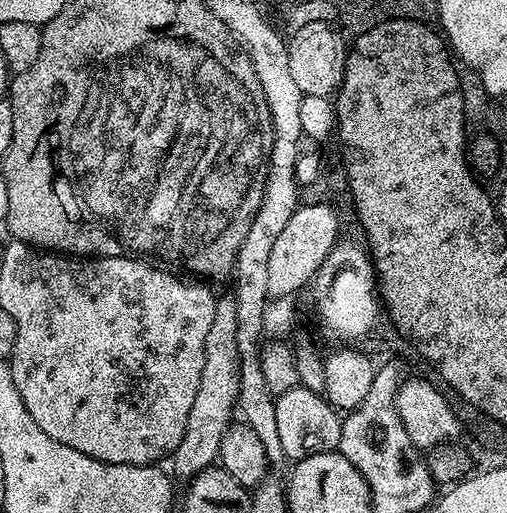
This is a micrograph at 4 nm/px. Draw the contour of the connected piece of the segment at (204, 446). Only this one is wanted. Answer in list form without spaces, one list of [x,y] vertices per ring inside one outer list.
[[[220,295],[215,301],[213,326],[209,326],[209,335],[205,338],[205,366],[201,366],[201,382],[197,385],[197,394],[193,397],[193,406],[189,410],[189,422],[185,422],[185,434],[181,434],[181,442],[177,442],[173,453],[175,460],[174,475],[180,476],[183,482],[212,467],[219,459],[221,438],[225,438],[225,430],[230,428],[237,412],[239,402],[239,351],[237,350],[237,306],[234,295]]]

